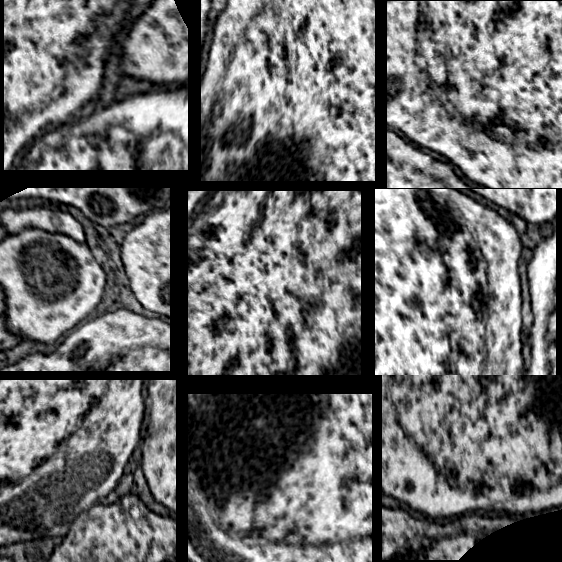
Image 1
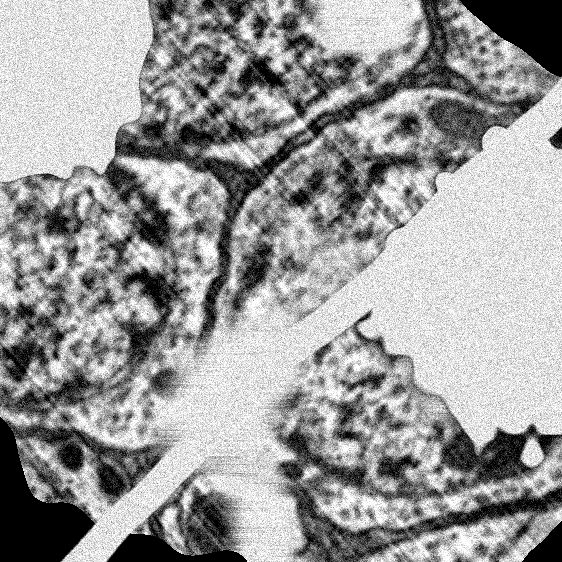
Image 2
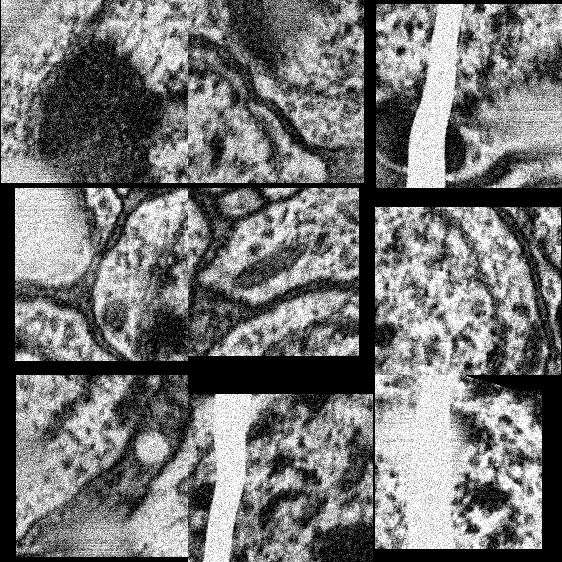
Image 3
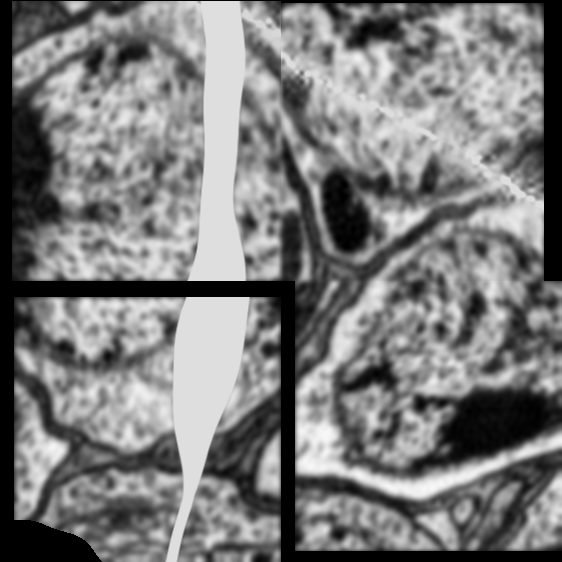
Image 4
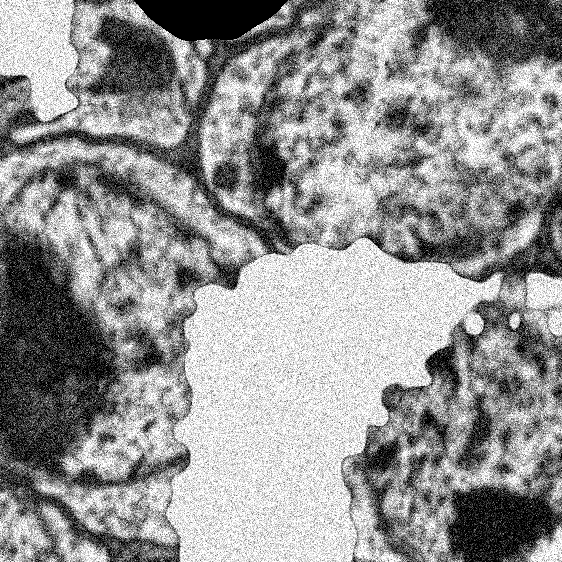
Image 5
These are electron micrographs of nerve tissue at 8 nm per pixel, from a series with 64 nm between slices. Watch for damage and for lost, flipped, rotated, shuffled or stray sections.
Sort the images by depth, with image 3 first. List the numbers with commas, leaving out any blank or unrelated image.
3, 5, 4, 2, 1

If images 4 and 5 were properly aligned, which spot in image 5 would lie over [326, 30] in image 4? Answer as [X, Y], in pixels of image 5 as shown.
[335, 163]

